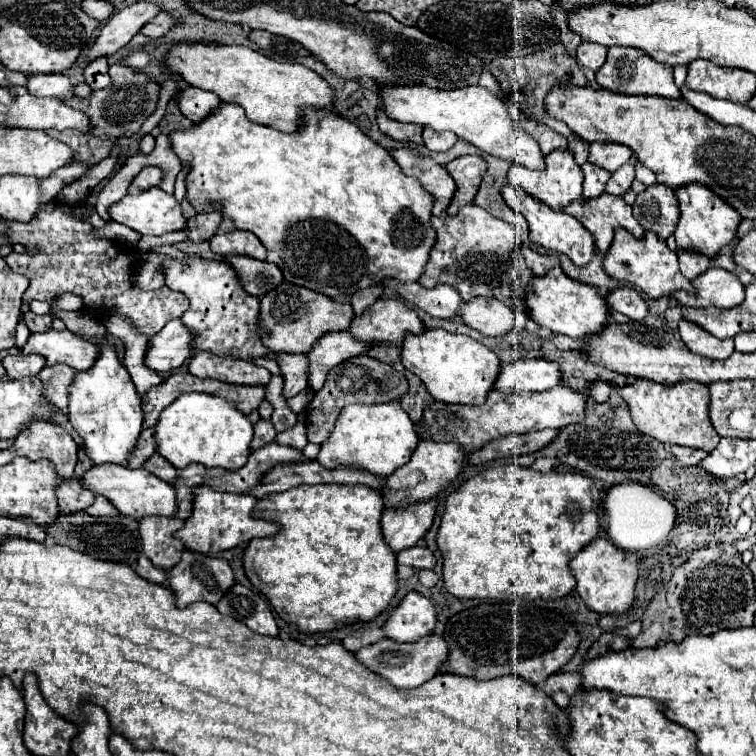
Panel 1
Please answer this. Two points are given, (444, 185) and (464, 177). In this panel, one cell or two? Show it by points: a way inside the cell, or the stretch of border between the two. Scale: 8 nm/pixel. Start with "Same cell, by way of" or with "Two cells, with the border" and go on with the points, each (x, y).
Two cells, with the border (444, 214), (456, 191), (455, 181), (453, 181), (445, 167)

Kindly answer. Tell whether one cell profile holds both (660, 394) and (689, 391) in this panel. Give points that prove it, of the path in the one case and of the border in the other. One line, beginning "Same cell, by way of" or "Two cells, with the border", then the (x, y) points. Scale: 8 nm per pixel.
Same cell, by way of (664, 398), (670, 402), (672, 397)

